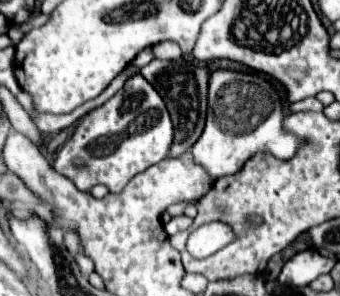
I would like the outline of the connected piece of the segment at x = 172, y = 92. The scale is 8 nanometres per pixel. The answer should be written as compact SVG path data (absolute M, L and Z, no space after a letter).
M184 58L184 60L152 60L148 66L140 68L140 74L158 90L172 116L176 132L174 132L174 150L170 152L170 156L180 156L182 152L188 152L204 130L210 72L202 64L194 66L190 58Z

